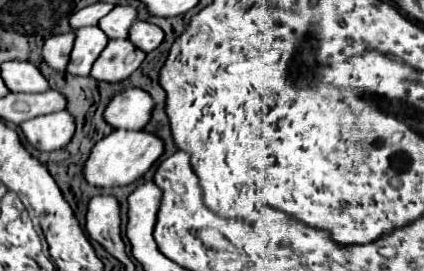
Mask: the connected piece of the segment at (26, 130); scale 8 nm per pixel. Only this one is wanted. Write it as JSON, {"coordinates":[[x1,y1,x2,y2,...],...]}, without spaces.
{"coordinates":[[59,111,23,121,21,131,39,151,57,151,71,141,75,133,75,121,67,111]]}

